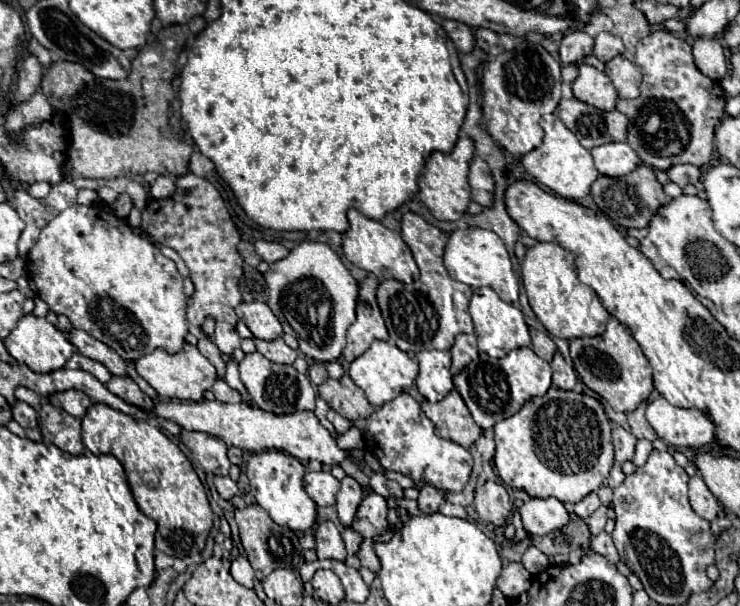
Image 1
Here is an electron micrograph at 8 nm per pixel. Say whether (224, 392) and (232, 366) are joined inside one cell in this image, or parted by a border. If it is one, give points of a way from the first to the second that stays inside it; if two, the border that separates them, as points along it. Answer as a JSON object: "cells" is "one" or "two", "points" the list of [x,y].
{"cells":"two","points":[[224,379],[225,382],[227,382],[227,384],[231,386],[231,388],[238,390],[243,395],[244,401]]}

